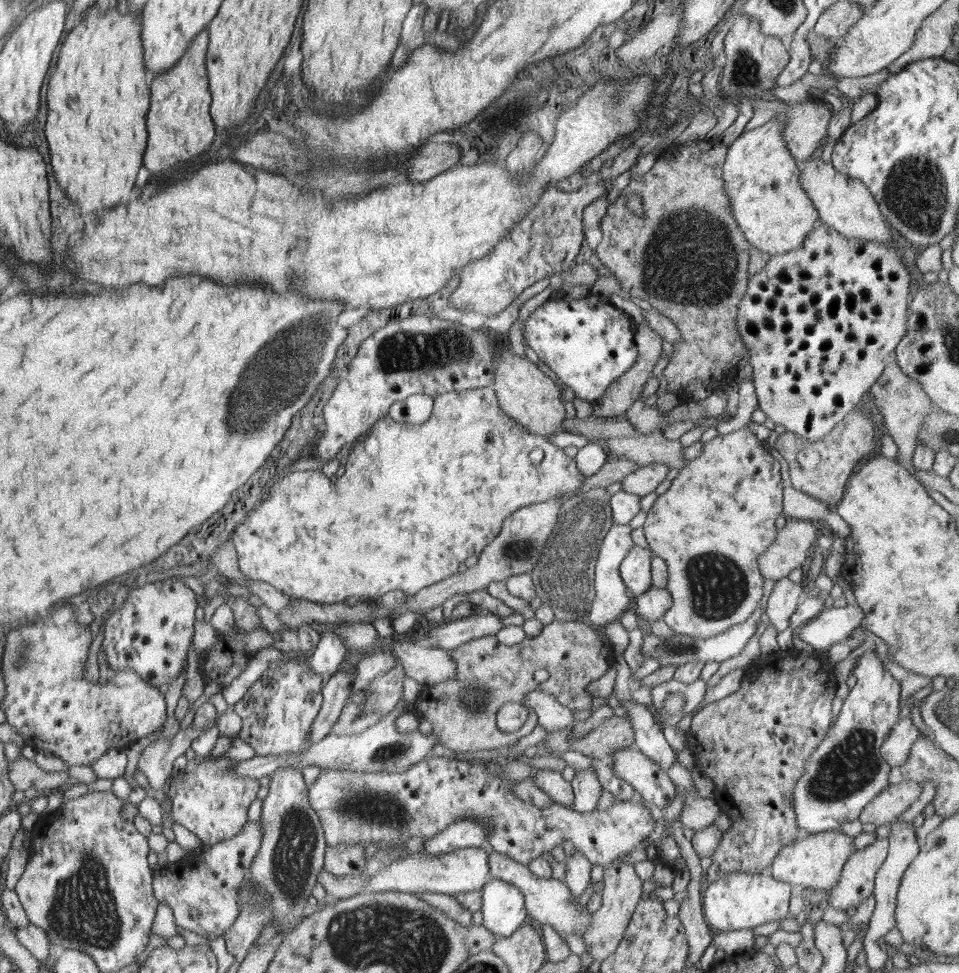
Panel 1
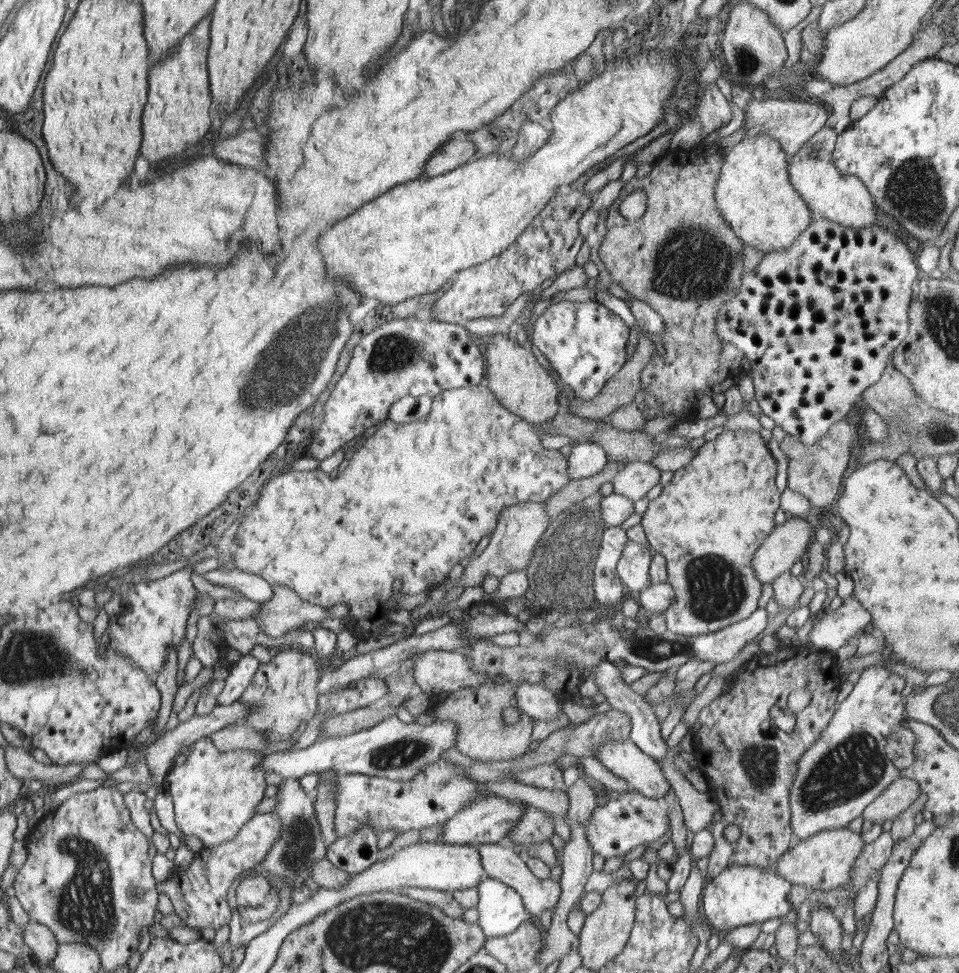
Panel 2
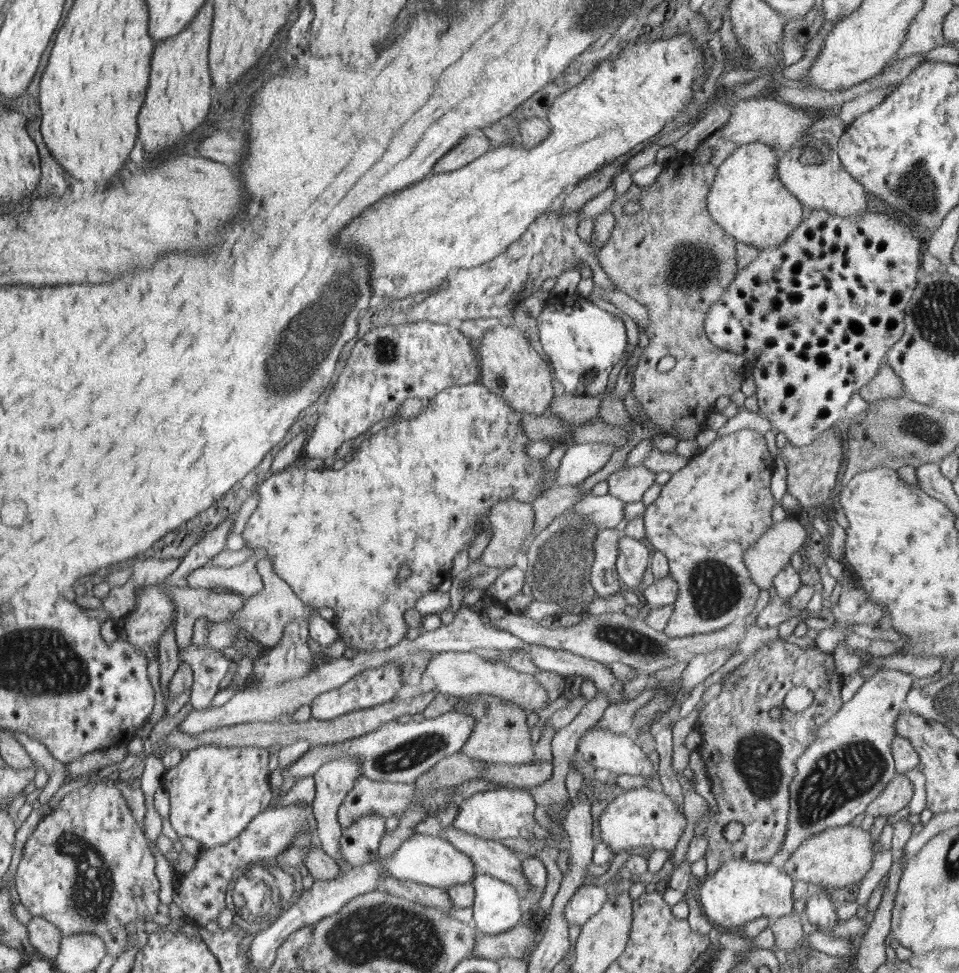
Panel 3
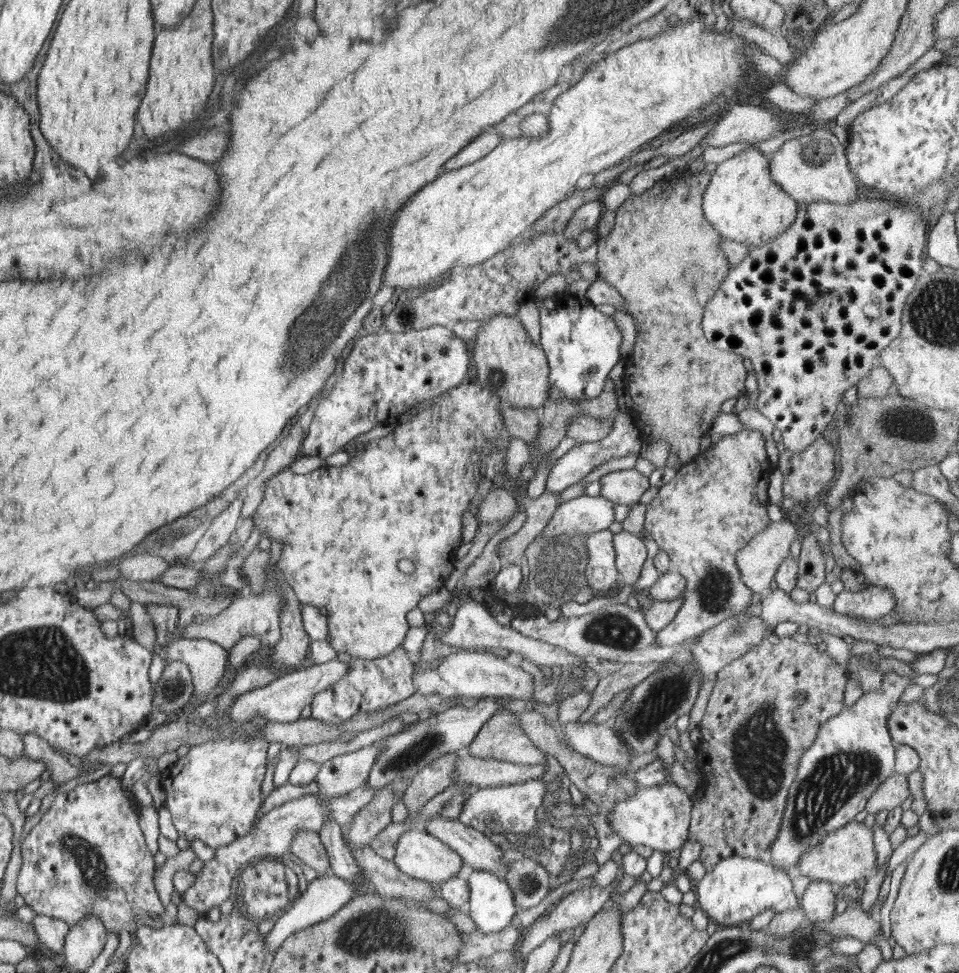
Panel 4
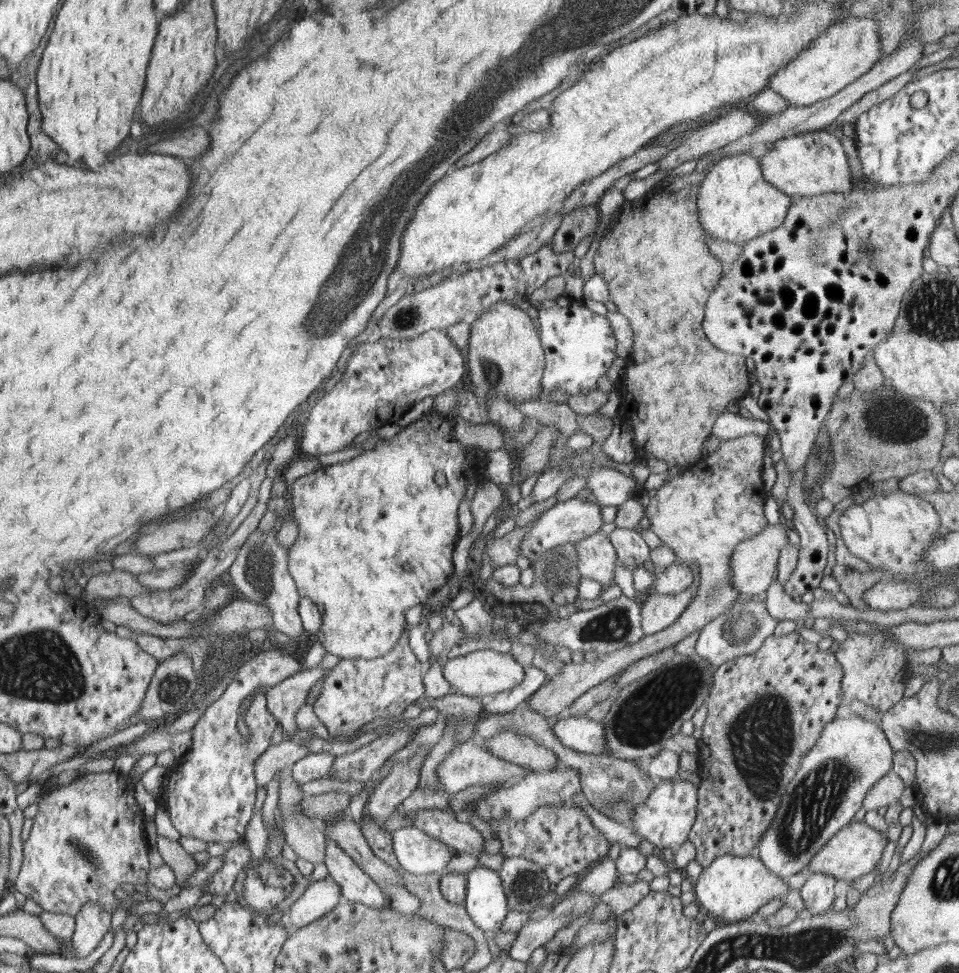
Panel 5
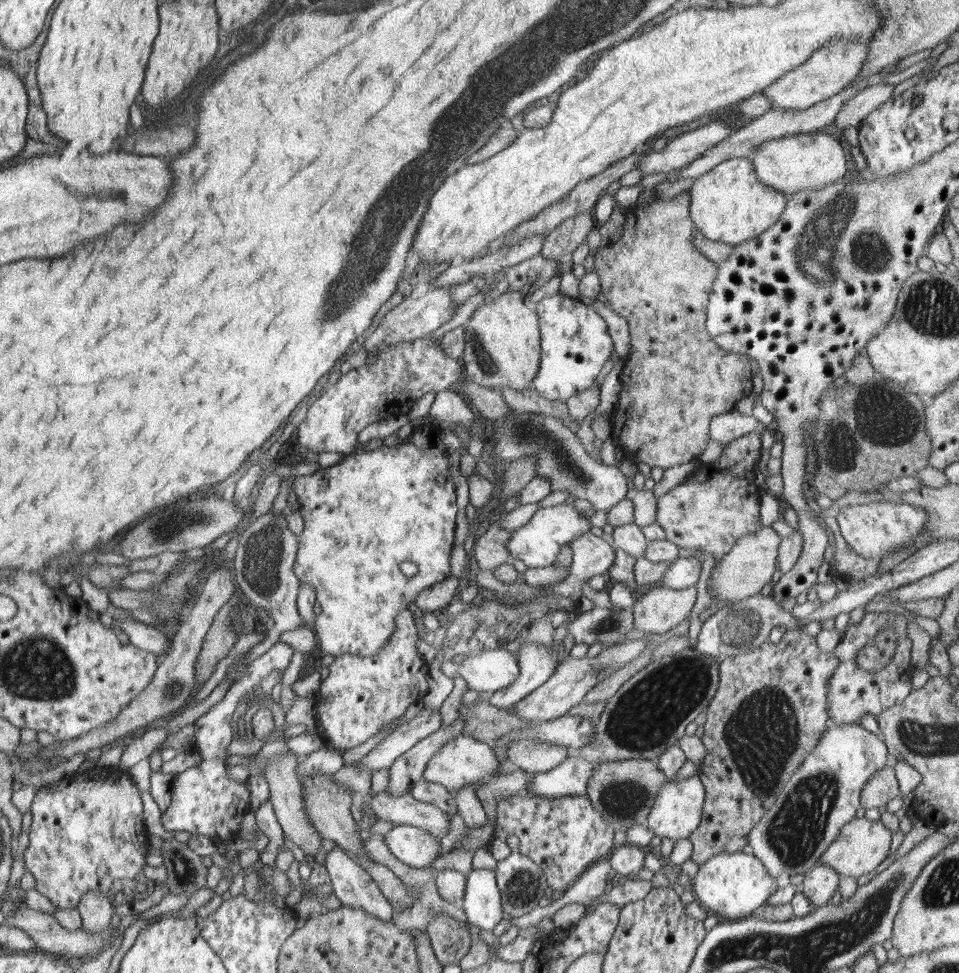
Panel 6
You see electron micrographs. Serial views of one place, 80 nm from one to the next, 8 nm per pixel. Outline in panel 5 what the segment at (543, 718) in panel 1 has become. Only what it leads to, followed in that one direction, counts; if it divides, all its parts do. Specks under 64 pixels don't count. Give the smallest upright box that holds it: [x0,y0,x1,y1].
[442,651,525,697]

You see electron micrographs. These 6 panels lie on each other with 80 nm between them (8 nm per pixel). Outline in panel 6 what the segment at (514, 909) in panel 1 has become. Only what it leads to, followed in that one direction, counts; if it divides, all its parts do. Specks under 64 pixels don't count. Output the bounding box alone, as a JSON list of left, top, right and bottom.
[464,869,506,930]

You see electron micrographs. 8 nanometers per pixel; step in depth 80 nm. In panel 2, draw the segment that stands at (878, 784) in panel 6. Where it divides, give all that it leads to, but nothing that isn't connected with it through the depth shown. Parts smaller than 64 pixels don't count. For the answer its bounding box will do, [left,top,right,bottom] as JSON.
[861,776,921,824]

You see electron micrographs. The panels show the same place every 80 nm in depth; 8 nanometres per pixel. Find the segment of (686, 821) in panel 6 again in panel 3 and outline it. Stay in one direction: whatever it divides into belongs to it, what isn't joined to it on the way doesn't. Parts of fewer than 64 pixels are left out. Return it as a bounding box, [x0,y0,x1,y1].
[598,787,685,855]

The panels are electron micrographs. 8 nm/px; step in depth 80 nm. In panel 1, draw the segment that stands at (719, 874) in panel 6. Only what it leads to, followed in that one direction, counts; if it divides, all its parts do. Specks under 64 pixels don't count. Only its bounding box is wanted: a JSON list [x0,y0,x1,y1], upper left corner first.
[703,871,790,932]

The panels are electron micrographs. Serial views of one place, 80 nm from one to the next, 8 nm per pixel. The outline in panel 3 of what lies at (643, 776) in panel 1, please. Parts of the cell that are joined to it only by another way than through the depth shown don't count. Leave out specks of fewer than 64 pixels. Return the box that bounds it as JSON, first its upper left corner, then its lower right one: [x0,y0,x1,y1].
[576,727,658,777]

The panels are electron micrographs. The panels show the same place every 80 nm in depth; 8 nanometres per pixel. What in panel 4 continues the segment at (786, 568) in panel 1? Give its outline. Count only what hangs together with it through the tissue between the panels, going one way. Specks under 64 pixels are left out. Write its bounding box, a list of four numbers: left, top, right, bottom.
[736,520,801,595]

